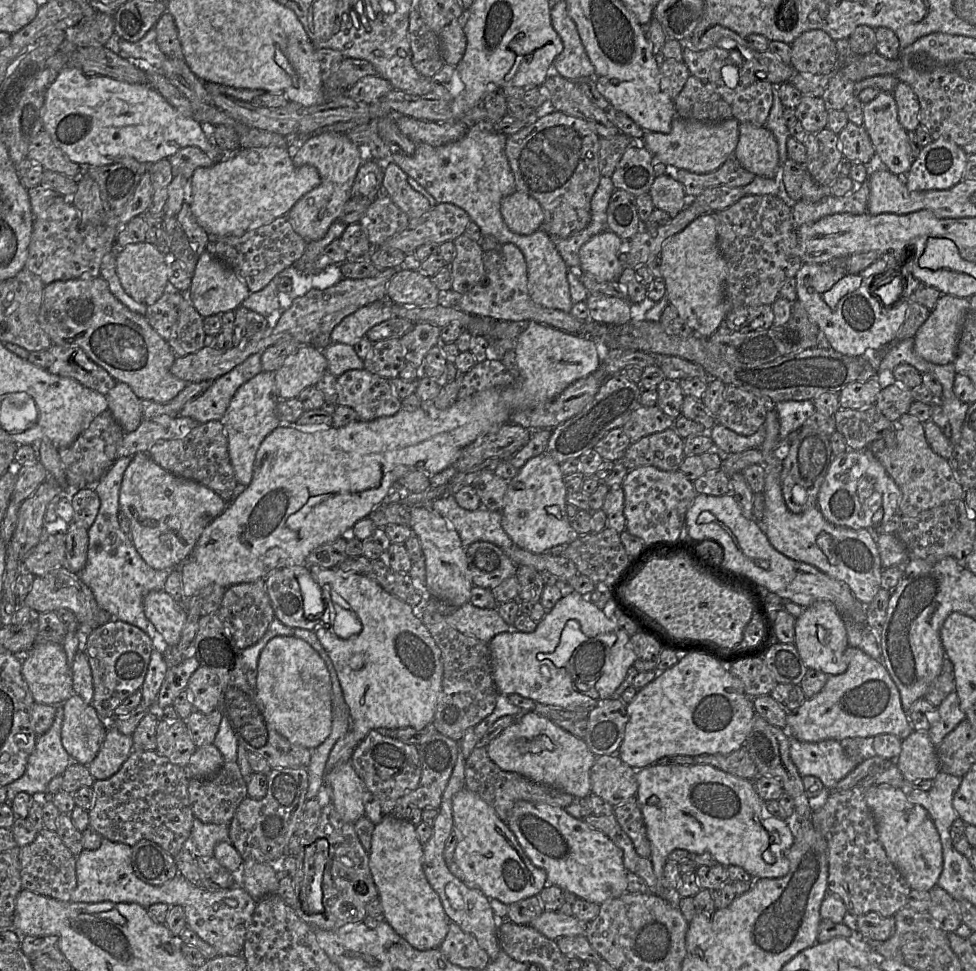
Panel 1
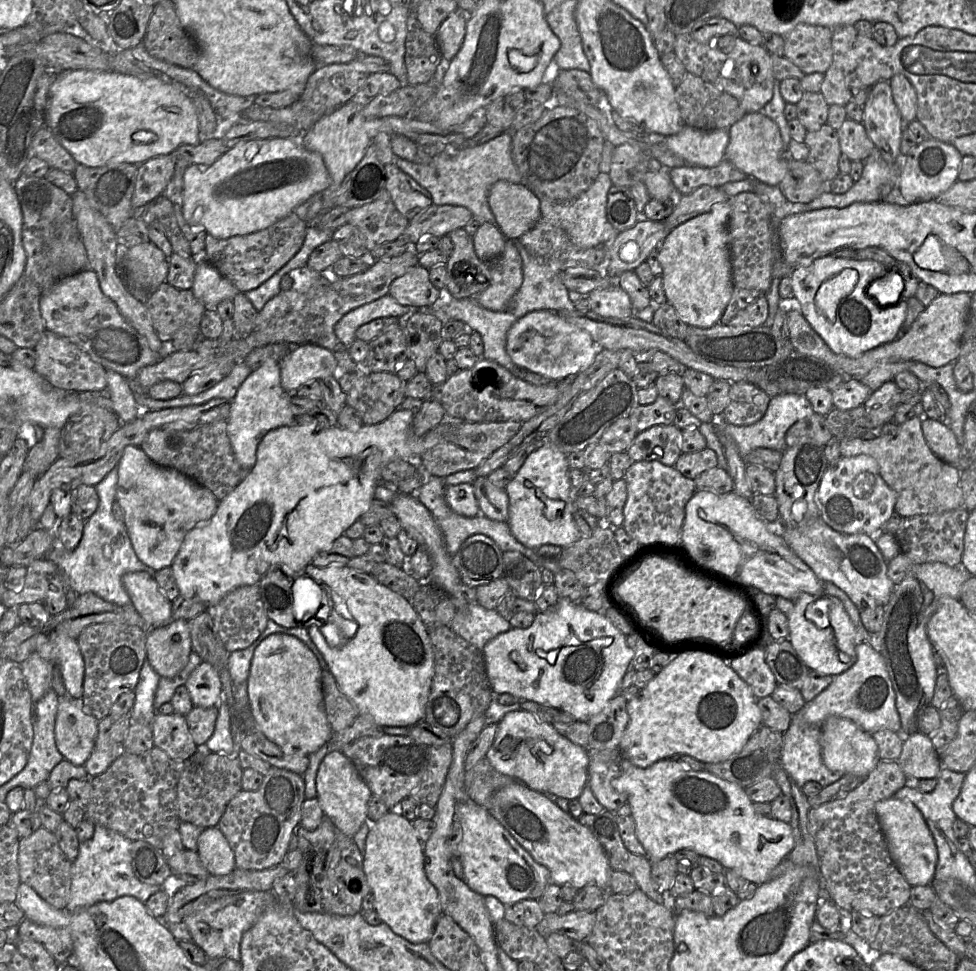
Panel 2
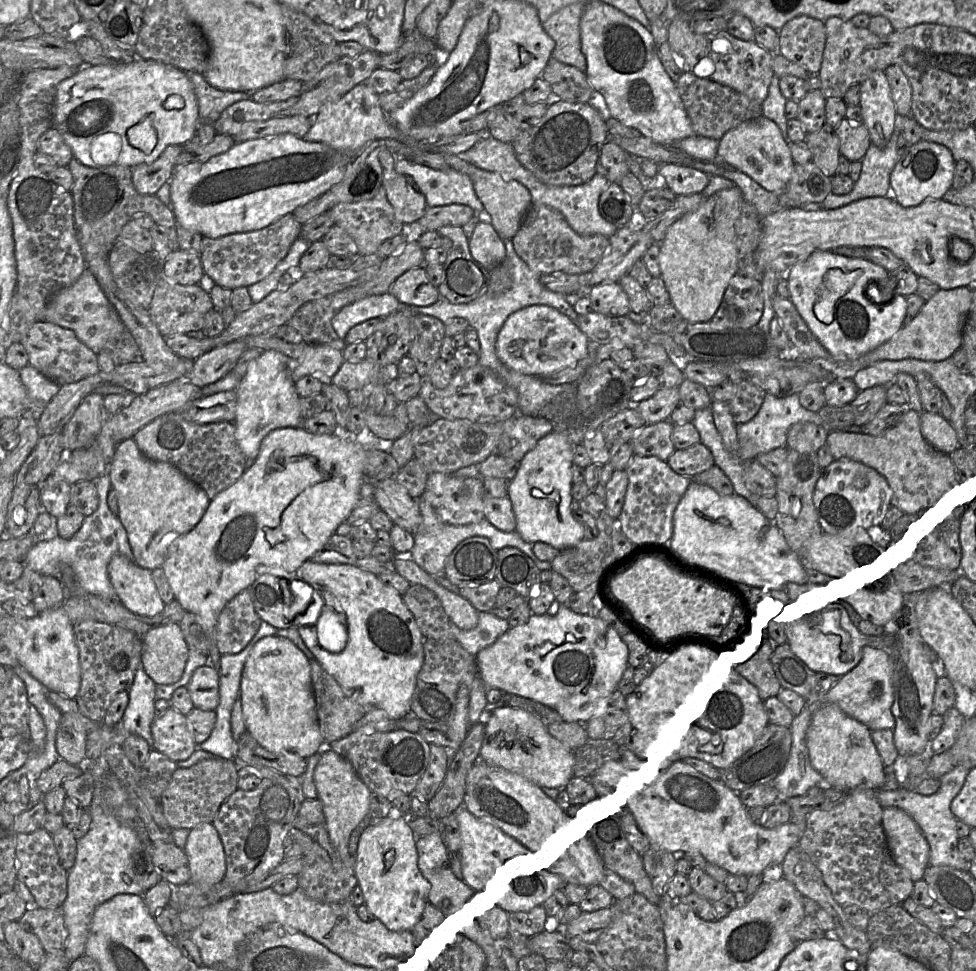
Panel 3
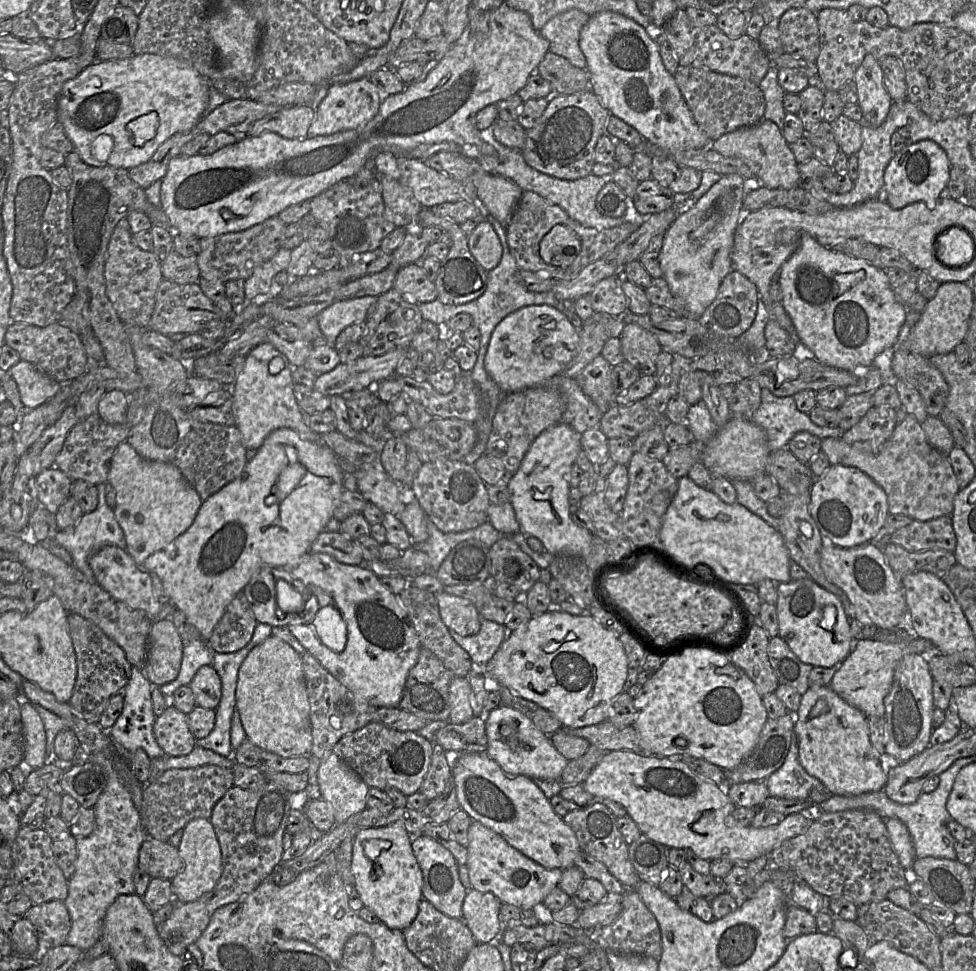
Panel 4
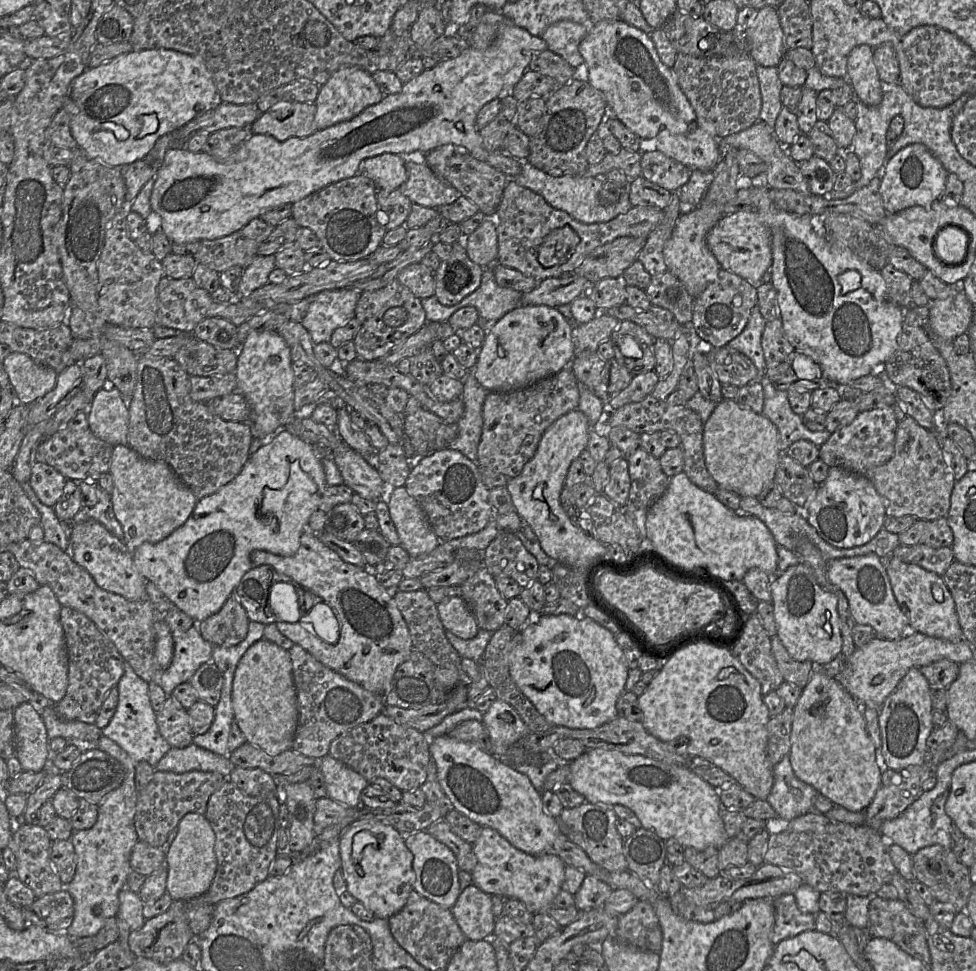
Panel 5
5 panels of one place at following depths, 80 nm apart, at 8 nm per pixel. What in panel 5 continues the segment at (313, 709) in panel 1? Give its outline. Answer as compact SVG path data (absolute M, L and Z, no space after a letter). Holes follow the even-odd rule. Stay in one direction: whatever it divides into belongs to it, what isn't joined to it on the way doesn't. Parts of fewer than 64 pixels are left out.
M266 639L251 645L237 664L233 687L234 721L246 742L270 755L292 750L298 725L296 689L288 650Z

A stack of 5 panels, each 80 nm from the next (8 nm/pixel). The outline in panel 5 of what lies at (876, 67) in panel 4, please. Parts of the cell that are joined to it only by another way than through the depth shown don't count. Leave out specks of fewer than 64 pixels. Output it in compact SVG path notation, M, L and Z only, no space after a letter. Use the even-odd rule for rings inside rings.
M859 45L852 49L847 60L847 81L855 97L869 106L877 106L883 98L882 81L873 60L874 49Z

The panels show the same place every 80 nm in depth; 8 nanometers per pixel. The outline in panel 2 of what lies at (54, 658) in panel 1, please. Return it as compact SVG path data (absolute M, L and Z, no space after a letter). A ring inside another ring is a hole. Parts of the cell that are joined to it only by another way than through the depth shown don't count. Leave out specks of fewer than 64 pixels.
M34 652L21 663L21 668L34 704L52 689L56 673L55 667L51 662Z

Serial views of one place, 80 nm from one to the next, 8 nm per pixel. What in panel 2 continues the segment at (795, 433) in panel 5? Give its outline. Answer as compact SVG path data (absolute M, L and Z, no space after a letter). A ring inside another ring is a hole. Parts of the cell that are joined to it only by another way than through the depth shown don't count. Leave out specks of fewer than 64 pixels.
M780 393L770 399L765 415L755 424L735 426L720 418L720 420L716 419L715 426L720 437L727 437L737 445L739 454L744 459L752 450L757 448L773 449L784 453L787 448L786 433L788 429L799 420L809 418L814 413L812 405L805 395Z

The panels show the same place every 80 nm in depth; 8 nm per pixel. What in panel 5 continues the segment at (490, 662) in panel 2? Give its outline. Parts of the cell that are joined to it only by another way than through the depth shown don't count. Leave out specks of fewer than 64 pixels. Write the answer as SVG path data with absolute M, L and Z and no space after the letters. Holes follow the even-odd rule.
M539 613L519 631L519 642L509 655L510 675L518 689L538 712L554 726L570 729L594 729L614 720L616 704L625 690L628 666L615 636L592 619Z

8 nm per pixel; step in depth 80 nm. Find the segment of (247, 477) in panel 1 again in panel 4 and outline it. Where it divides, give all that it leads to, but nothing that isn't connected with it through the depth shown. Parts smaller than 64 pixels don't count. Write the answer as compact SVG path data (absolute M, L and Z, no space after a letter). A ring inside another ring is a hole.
M264 341L248 352L244 367L234 384L232 408L235 425L241 433L243 445L247 450L256 451L265 438L278 428L290 428L304 440L325 445L321 436L309 428L308 419L299 407L293 388L290 361L271 343ZM276 357L283 359L284 367L279 373L271 374L269 363Z

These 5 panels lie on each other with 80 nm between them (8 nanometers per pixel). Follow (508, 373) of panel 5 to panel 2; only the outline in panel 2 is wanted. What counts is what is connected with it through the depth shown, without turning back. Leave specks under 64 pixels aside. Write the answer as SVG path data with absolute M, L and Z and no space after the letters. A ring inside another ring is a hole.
M549 310L532 311L518 319L509 329L506 341L506 351L514 364L553 381L562 381L589 368L598 348L587 332Z

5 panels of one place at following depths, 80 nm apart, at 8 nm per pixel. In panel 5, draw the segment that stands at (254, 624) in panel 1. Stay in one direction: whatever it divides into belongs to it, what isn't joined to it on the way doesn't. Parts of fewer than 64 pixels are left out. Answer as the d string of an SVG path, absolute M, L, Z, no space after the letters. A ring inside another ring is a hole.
M235 594L229 596L222 608L197 623L202 637L214 646L232 646L245 639L249 618Z

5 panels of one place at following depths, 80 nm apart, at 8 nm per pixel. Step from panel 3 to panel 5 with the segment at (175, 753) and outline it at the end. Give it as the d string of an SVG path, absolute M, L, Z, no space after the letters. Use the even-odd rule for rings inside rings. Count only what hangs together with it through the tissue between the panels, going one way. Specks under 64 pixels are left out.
M167 696L162 709L157 712L157 725L160 734L172 748L185 748L193 741L188 710L172 696Z

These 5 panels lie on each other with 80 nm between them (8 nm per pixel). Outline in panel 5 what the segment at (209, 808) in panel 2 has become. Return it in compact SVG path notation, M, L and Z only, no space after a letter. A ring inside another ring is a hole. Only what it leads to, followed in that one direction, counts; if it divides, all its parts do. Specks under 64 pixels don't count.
M189 771L173 773L154 772L147 786L138 793L135 813L135 829L139 841L150 846L164 846L168 834L177 829L180 820L187 813L204 815L211 795L218 790L228 778L217 772Z

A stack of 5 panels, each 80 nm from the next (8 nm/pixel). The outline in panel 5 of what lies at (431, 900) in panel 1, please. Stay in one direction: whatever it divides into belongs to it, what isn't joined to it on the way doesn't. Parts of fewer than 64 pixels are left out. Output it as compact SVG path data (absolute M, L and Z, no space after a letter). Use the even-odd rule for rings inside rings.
M375 820L356 821L341 835L339 852L347 891L371 911L375 918L388 920L404 907L413 890L415 873L413 871L413 854L405 845L405 836L398 830Z

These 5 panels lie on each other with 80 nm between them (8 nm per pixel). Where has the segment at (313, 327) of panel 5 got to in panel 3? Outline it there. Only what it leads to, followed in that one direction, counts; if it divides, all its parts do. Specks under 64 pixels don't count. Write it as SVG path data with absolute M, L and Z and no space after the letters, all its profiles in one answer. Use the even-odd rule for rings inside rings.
M386 292L381 295L373 295L361 300L358 300L352 304L344 306L333 318L332 318L332 327L334 331L337 333L340 339L344 339L348 333L348 331L357 324L360 324L366 320L372 318L381 318L390 315L391 313L399 310L411 310L410 307L417 306L407 306L399 302L392 294Z

